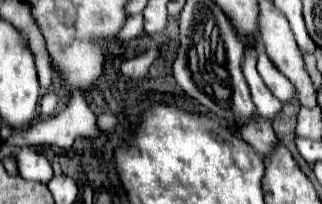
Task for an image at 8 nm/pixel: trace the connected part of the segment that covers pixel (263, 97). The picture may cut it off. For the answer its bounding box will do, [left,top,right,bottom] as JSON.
[243,42,281,120]

